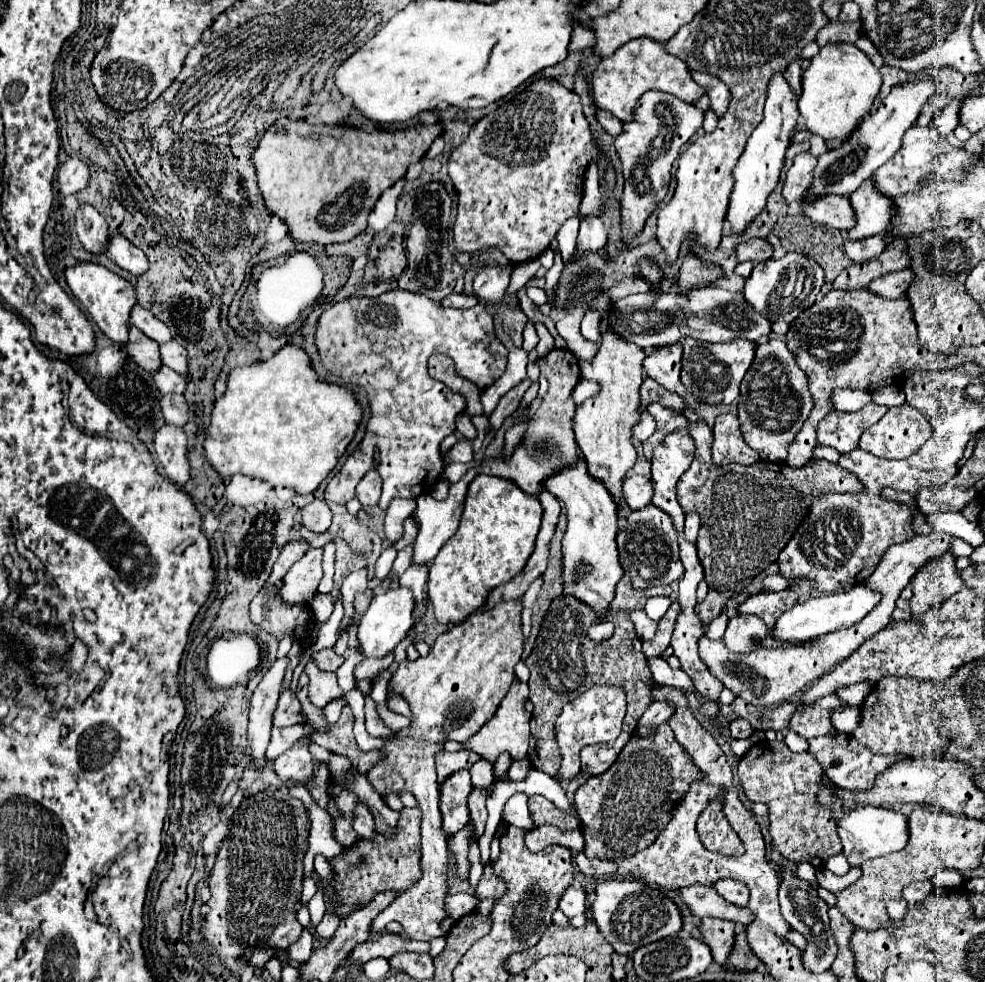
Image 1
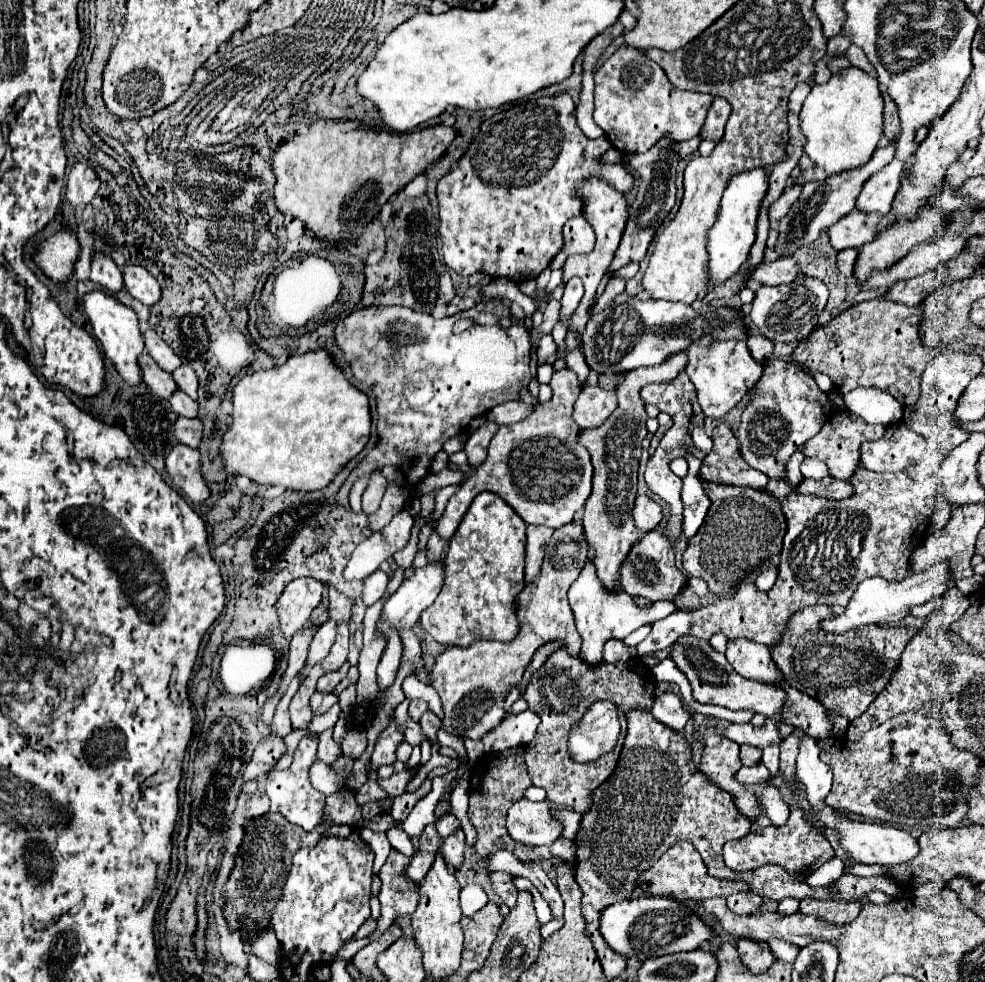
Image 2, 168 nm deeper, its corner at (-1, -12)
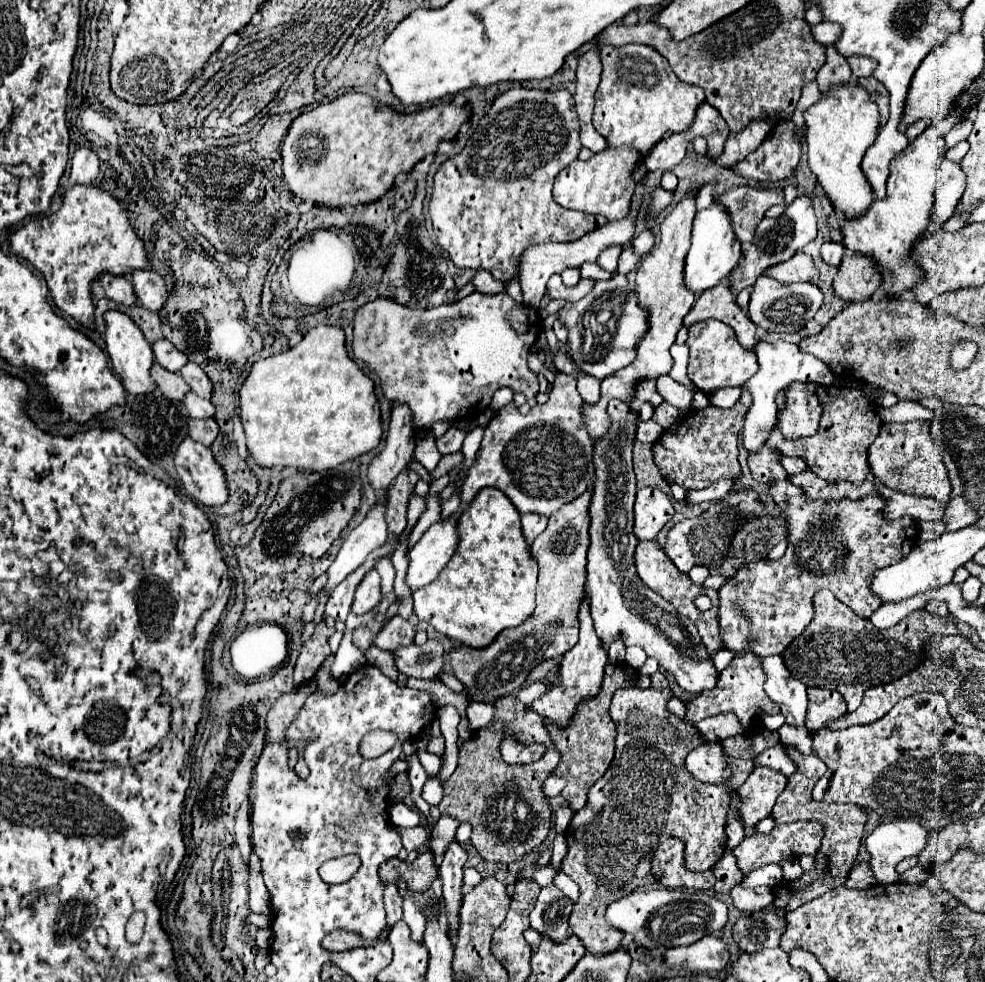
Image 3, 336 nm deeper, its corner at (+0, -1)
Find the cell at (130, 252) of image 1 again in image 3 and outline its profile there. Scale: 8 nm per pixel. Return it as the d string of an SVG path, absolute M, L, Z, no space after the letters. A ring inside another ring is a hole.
M153 268L149 270L143 270L143 272L131 272L129 276L133 288L135 288L135 294L137 294L137 300L157 312L165 300L167 300L167 290L165 290L165 282L161 278L161 274L157 274Z

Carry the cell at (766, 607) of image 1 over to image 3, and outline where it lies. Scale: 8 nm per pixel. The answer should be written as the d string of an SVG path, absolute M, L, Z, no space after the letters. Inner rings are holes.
M819 590L815 594L813 610L815 618L803 630L803 634L787 646L783 660L787 670L805 686L837 690L845 698L849 712L859 708L865 690L893 682L911 672L913 666L917 668L923 660L923 638L929 632L941 636L941 628L945 628L945 634L957 634L957 626L949 618L935 616L925 608L911 612L899 624L881 632L869 618L855 616L851 608L843 606L829 590Z

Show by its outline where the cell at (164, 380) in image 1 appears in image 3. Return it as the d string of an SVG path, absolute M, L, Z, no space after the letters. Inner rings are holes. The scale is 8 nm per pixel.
M187 392L187 396L183 398L183 406L187 408L191 418L211 418L215 408L209 400L199 398L195 392Z

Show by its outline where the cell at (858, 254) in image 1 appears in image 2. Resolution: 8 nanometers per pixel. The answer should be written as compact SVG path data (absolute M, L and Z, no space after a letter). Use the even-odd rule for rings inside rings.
M844 249L836 255L838 271L844 273L848 279L852 277L852 263L856 263L856 249Z

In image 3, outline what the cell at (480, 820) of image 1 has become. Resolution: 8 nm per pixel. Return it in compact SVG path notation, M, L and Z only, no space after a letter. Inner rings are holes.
M551 884L547 888L541 888L535 908L529 914L531 928L535 928L541 934L547 934L549 938L555 938L555 942L561 942L569 934L571 910L571 900L557 886Z

